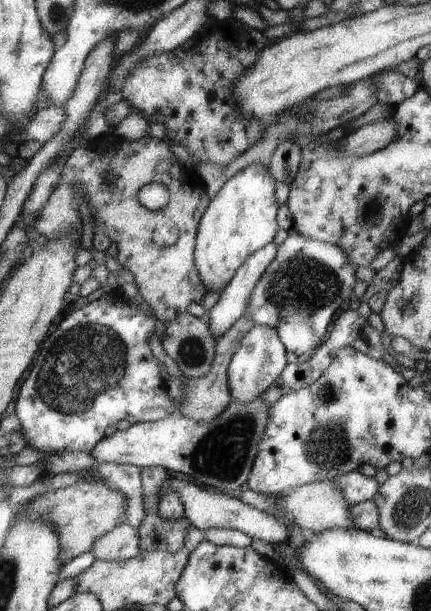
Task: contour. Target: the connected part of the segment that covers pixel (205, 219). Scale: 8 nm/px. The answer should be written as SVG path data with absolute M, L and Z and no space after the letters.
M253 163L233 175L219 193L210 199L207 209L203 212L199 221L196 243L194 247L194 264L201 283L205 285L207 293L225 289L239 267L243 265L259 249L263 249L267 243L273 241L277 233L277 199L275 199L275 179L269 175L267 167L263 163Z

